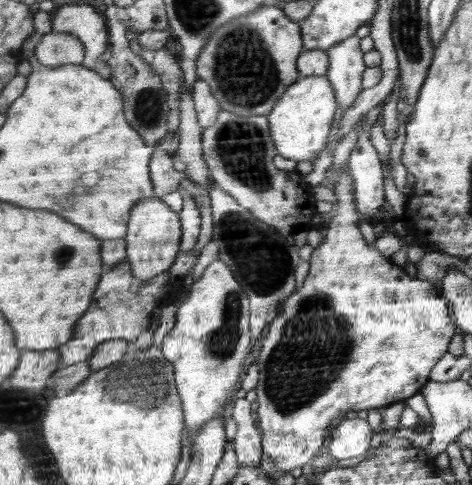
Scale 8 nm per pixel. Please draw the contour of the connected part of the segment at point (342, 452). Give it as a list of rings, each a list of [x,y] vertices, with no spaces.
[[[359,417],[343,419],[330,434],[328,452],[338,460],[356,458],[370,450],[371,423]]]

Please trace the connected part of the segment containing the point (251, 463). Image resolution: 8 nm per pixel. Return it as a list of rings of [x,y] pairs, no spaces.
[[[246,398],[236,399],[234,403],[234,418],[237,432],[236,460],[242,468],[259,468],[262,454],[262,434],[256,420],[252,419],[251,402]]]

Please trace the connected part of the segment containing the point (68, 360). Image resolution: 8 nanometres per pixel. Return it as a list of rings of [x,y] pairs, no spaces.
[[[130,258],[120,263],[116,269],[104,274],[104,280],[100,284],[100,290],[96,292],[96,298],[91,308],[77,325],[76,338],[58,348],[63,358],[61,366],[66,368],[90,361],[100,345],[114,339],[128,340],[134,348],[134,342],[138,340],[138,336],[142,336],[146,330],[152,327],[153,312],[164,309],[167,304],[175,301],[183,293],[185,277],[180,277],[180,282],[175,286],[170,284],[170,280],[172,280],[170,271],[166,271],[150,281],[136,277]]]

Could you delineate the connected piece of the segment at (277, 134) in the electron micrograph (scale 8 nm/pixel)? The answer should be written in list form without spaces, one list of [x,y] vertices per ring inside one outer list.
[[[308,76],[300,79],[300,82],[292,84],[292,90],[288,90],[288,94],[283,94],[279,98],[280,102],[276,102],[274,109],[266,118],[270,123],[272,142],[275,143],[276,150],[284,158],[289,158],[298,162],[314,162],[316,154],[320,150],[324,150],[330,128],[332,128],[332,120],[336,114],[336,92],[332,84],[325,76]]]

